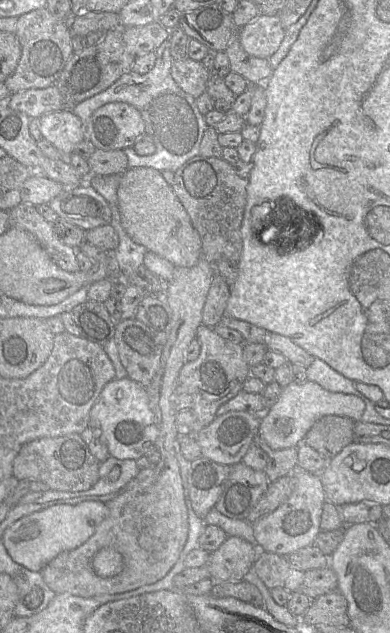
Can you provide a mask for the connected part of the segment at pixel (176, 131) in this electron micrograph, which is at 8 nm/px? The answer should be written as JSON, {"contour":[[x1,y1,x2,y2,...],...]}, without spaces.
{"contour":[[169,37,154,52,156,54,156,62,152,70,148,73,139,74,132,71,123,74,108,89,83,100,75,105,72,110,85,125,86,132,86,123,90,120,93,113,105,104,111,102,125,102,134,106,142,115,145,122,145,133,153,139,156,151,152,155,140,156,135,152,134,147,124,149,123,151,128,158,129,168,151,167,159,171,172,171,175,173,184,163,196,155,199,155,201,141,209,126,206,122,205,115,198,109,196,99,184,92,172,77,171,68,174,60,171,56]]}

